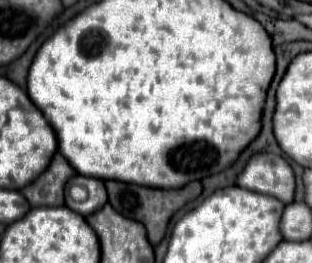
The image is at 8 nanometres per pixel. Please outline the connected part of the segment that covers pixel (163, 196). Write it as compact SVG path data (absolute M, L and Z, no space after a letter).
M111 180L111 182L107 182L107 192L109 192L109 204L119 214L145 224L149 242L153 246L157 246L165 238L167 224L173 218L173 214L179 212L187 202L195 200L203 192L203 186L201 186L201 182L189 182L187 186L177 188L177 190L157 190L157 188L143 188L143 186L137 186L137 184L125 184L125 182L113 182Z

